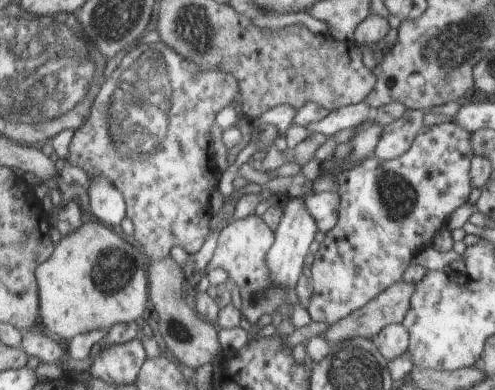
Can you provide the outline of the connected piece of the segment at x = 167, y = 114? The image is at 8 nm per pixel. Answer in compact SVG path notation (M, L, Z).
M160 40L156 43L140 44L139 47L127 54L123 59L121 65L115 70L110 81L107 81L92 107L92 113L90 113L90 119L86 125L78 128L75 131L71 142L68 147L68 154L66 161L83 170L88 177L89 184L96 177L108 177L122 193L124 193L124 199L128 203L128 217L134 226L134 239L139 242L145 253L148 253L150 261L168 259L172 257L172 249L174 247L180 247L186 250L190 255L202 251L202 247L206 245L208 237L212 233L212 219L214 219L215 212L213 210L214 193L218 190L220 173L216 167L212 167L212 159L210 159L210 145L212 145L212 126L215 124L216 117L228 107L233 105L234 99L241 101L240 83L238 79L227 73L226 70L204 70L198 68L198 63L194 61L188 61L186 57L176 53L172 47L166 45L164 41Z

